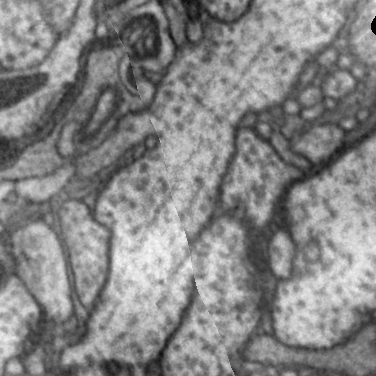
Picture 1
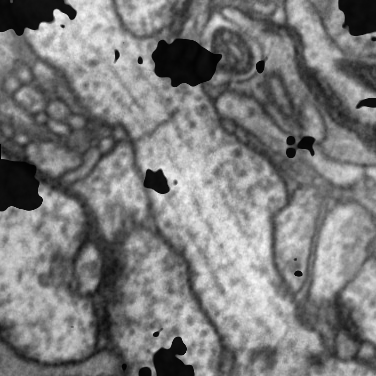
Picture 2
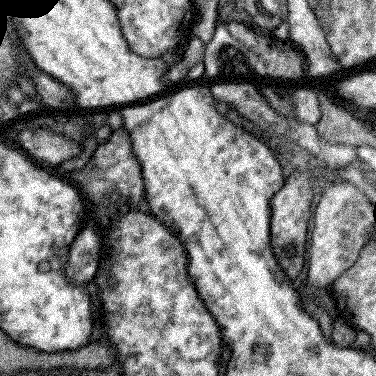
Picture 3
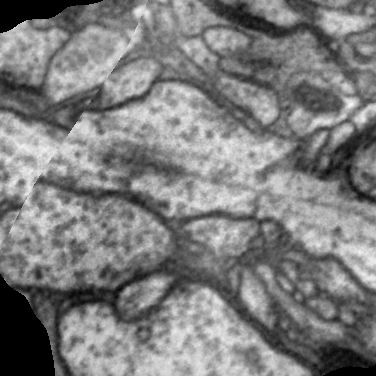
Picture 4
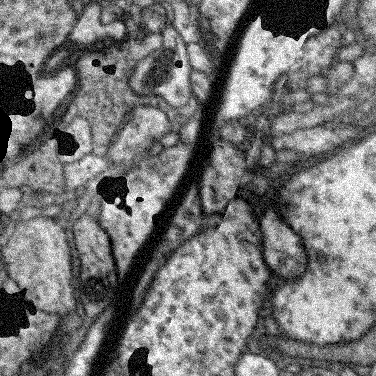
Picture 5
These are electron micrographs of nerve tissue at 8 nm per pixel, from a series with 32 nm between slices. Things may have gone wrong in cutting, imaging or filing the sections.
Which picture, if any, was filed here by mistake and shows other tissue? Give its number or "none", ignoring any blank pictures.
none

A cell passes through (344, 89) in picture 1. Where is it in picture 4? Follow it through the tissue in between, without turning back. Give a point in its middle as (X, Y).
(326, 308)

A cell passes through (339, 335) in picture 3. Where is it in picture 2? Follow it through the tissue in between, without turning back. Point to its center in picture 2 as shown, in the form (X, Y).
(346, 347)

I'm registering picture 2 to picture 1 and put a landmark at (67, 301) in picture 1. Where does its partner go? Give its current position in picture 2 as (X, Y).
(314, 286)

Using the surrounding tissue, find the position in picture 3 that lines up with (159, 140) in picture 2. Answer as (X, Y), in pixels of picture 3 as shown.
(156, 130)

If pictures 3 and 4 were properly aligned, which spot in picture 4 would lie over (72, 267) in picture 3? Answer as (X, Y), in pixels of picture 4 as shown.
(134, 307)

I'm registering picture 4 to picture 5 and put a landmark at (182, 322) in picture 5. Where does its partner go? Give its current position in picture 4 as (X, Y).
(43, 229)

